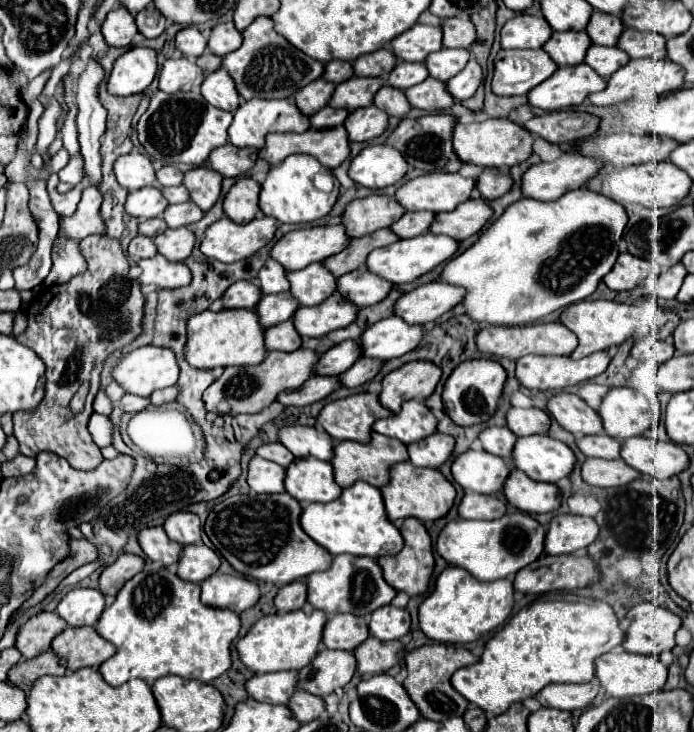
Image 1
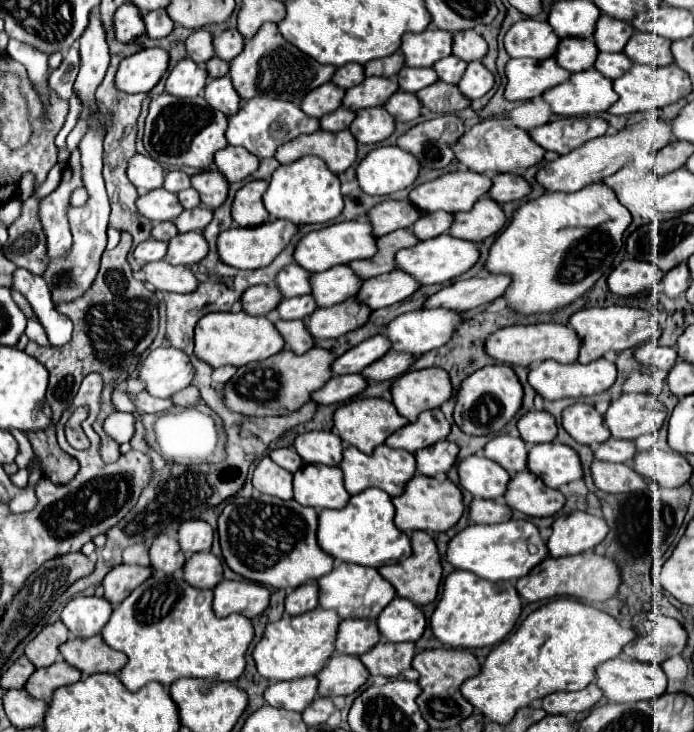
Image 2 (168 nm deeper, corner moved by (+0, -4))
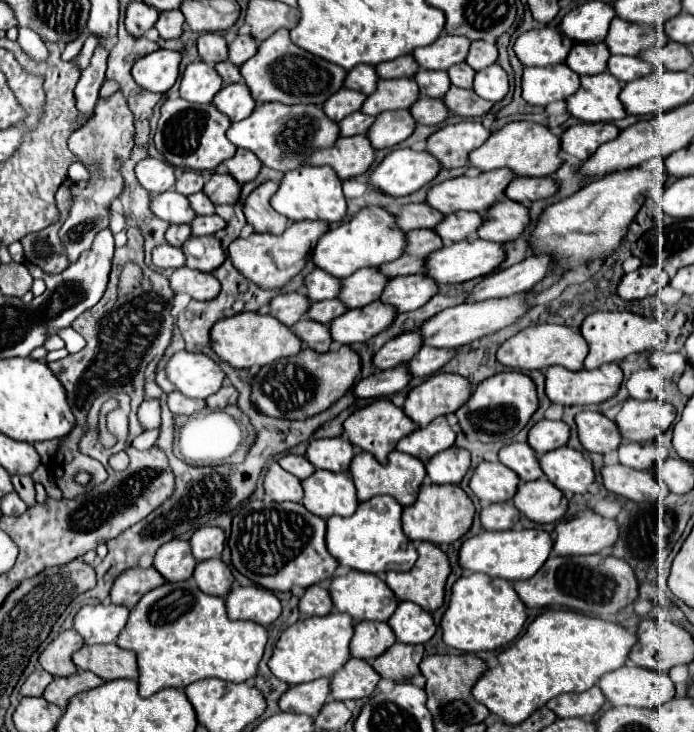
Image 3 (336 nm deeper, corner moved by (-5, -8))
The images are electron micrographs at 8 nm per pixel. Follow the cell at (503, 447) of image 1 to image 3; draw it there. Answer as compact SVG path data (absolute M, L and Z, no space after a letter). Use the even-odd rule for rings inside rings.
M512 442L508 446L504 446L500 450L500 462L508 468L512 468L520 480L528 482L528 480L538 480L544 476L544 472L540 470L536 452L528 446L528 444L518 444Z

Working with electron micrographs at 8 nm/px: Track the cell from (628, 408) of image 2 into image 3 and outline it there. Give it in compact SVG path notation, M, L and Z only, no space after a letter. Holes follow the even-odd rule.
M628 398L616 416L624 442L656 440L670 428L676 418L672 404L662 400L634 400Z

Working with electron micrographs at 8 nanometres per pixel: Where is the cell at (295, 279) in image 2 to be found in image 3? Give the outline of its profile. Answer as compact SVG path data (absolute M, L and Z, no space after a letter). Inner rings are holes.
M320 268L312 270L304 278L304 286L308 290L306 292L308 300L328 300L328 298L336 298L340 292L340 280Z

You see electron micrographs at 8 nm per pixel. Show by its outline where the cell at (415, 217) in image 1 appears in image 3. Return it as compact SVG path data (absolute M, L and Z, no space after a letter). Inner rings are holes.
M460 212L454 216L444 216L444 220L434 228L434 232L444 240L444 244L464 240L474 236L482 218L478 212Z

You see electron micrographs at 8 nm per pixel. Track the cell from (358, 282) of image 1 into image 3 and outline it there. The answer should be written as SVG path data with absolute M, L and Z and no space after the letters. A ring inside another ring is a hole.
M422 272L398 276L388 280L380 302L394 306L398 312L408 312L426 304L434 296L434 292L438 292L438 284L434 284L434 280L430 280Z

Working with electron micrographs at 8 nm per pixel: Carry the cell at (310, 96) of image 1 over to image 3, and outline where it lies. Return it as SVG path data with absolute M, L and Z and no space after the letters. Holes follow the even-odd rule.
M342 88L338 90L336 94L332 94L326 102L324 102L324 114L338 122L342 120L344 116L360 110L362 106L362 100L366 100L366 96L362 92L354 92L354 90L348 90L348 88Z

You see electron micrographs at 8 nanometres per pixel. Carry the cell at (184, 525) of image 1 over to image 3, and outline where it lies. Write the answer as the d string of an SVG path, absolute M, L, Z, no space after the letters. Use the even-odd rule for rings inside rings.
M212 526L198 528L190 538L190 546L192 546L192 554L194 554L196 562L218 558L222 554L224 540L226 538L220 528L212 528Z

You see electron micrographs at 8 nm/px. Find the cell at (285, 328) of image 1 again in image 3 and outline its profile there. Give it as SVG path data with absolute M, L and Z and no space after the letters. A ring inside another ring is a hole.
M300 318L294 326L292 326L292 332L304 342L306 348L318 352L318 354L324 354L330 350L330 344L332 344L332 338L330 338L330 332L328 332L328 326L322 326L314 320L306 320L306 318Z

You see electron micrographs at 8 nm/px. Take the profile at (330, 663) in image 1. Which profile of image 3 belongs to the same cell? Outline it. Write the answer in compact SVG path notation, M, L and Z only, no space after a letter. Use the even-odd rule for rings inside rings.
M350 658L346 666L332 676L330 694L334 700L368 698L374 692L378 680L378 672L366 660Z

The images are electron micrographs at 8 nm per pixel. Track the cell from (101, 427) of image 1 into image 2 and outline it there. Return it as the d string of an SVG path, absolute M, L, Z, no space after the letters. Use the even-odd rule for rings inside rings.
M117 412L117 414L109 416L103 426L113 440L123 444L123 442L129 442L133 438L135 422L137 422L137 416L133 412Z

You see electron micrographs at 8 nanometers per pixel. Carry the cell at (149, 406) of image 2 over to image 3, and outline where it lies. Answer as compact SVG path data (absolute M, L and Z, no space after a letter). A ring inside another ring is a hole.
M170 392L168 398L166 398L166 404L170 408L172 414L194 414L194 412L202 412L206 406L204 406L204 400L196 400L196 398L186 398L182 396L180 392Z

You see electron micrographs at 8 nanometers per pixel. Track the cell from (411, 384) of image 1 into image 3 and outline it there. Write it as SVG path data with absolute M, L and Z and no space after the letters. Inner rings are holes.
M434 374L408 392L404 412L418 426L426 426L438 416L456 412L470 398L470 394L472 386L464 376Z

